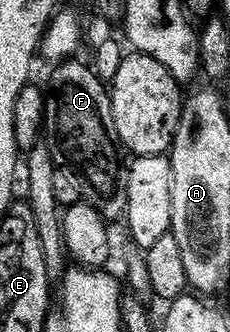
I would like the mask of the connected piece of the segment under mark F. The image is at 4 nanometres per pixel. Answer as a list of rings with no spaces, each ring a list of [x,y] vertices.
[[[67,60],[64,62],[57,63],[53,67],[54,70],[50,74],[50,90],[48,86],[48,97],[46,100],[46,120],[44,123],[44,140],[48,144],[48,148],[52,152],[52,156],[54,157],[54,165],[55,166],[67,166],[68,168],[72,168],[75,172],[82,176],[82,179],[86,181],[87,187],[91,191],[94,190],[98,194],[110,194],[114,190],[114,185],[119,185],[120,182],[120,170],[118,174],[118,150],[120,151],[120,146],[118,143],[118,133],[116,132],[116,124],[112,120],[112,104],[110,103],[110,91],[108,89],[107,83],[101,82],[101,80],[94,74],[93,69],[89,65],[86,66],[82,62],[78,62],[79,60]]]

